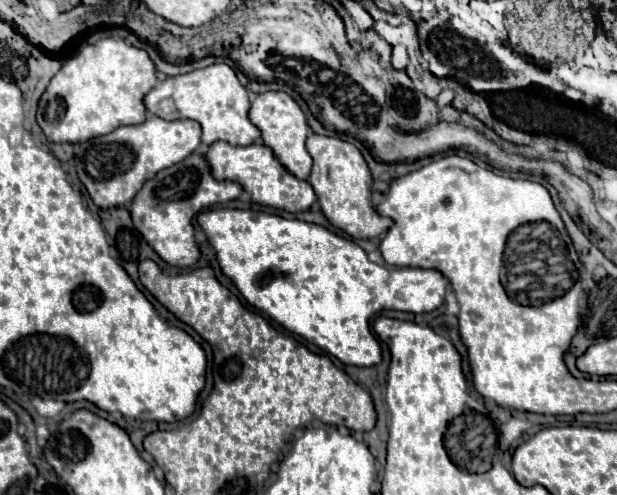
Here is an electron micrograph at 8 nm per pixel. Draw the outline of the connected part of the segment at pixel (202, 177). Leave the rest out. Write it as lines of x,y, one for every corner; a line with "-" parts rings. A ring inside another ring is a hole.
193,152
183,162
161,170
153,180
147,180
143,188
137,192
131,204
131,218
135,228
143,234
143,238
153,246
153,250
171,266
189,268
193,266
201,252
195,244
195,228
193,218
215,204
223,204
235,200
243,192
243,186
229,180
215,180
211,176
211,166
207,164
201,152

